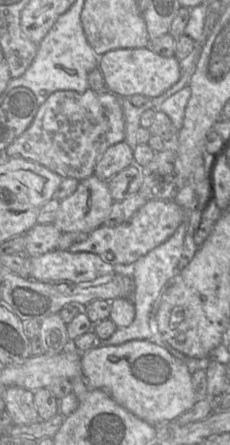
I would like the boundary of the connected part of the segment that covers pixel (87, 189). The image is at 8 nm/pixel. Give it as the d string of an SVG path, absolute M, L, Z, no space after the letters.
M93 174L81 180L75 192L60 201L53 224L61 233L91 233L103 225L113 202L108 181Z

